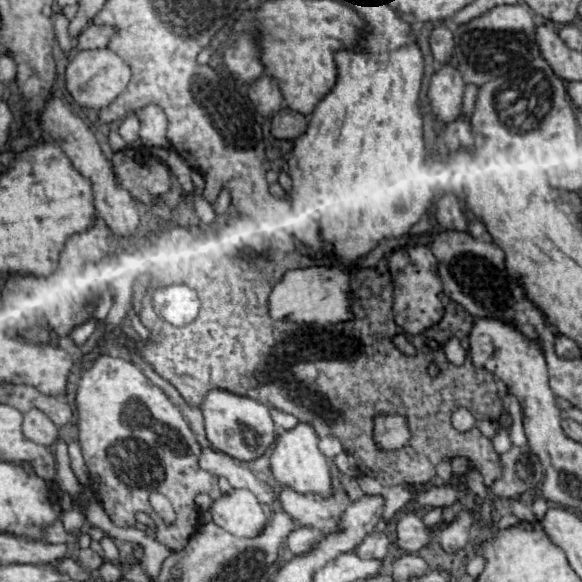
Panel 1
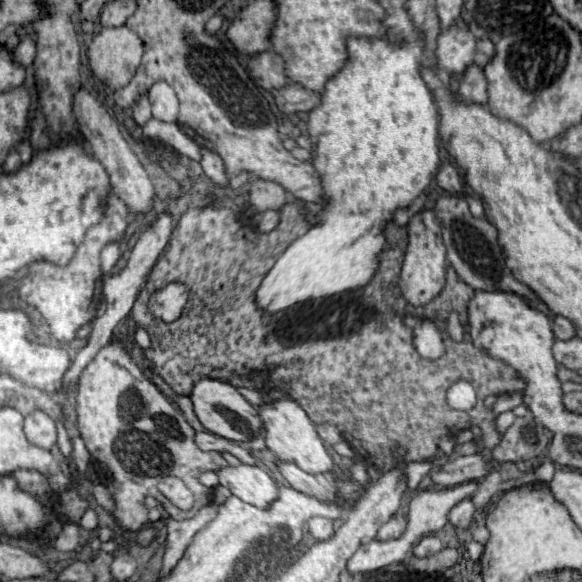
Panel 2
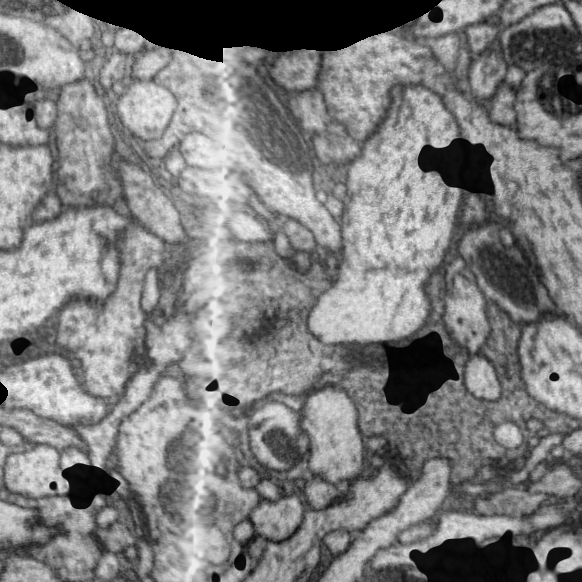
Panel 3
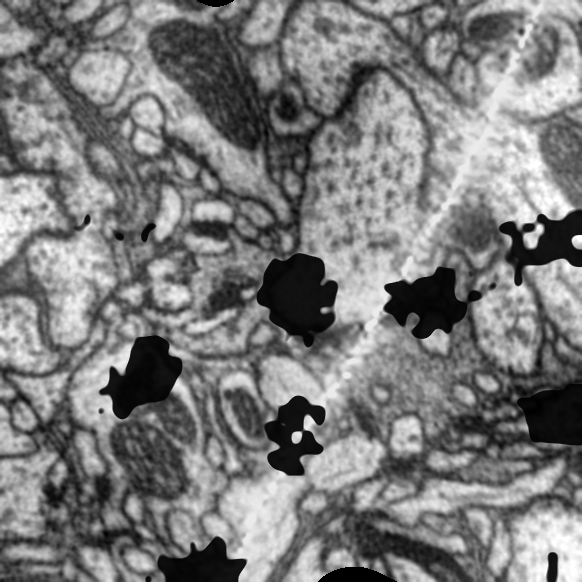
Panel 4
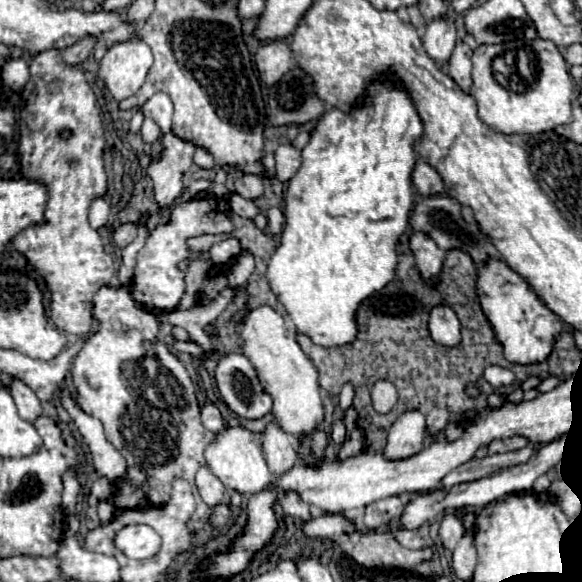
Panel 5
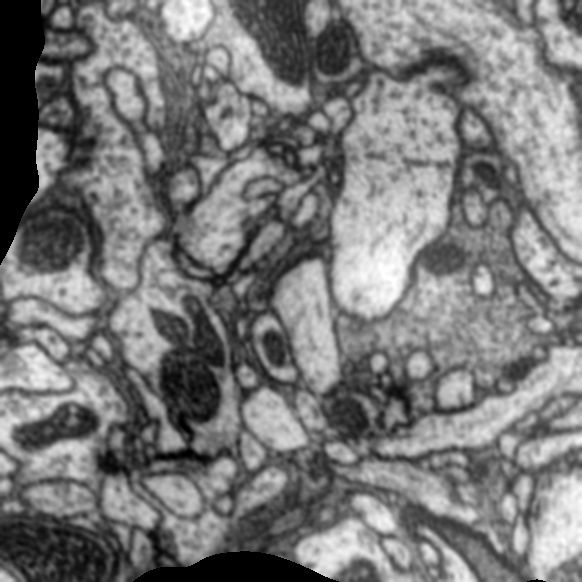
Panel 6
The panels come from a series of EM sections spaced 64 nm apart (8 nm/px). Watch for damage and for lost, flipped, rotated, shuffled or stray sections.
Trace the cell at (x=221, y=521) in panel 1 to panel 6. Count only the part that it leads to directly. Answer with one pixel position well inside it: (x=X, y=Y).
(x=267, y=414)

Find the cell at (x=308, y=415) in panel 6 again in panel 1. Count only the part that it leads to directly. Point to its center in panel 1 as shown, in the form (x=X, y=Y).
(x=309, y=511)

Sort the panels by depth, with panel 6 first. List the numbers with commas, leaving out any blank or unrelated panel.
6, 5, 4, 3, 2, 1

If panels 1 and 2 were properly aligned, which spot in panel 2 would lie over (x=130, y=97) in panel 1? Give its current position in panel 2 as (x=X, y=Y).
(x=142, y=75)

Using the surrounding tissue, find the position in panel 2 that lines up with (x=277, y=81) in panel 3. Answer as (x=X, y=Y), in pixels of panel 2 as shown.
(x=240, y=41)

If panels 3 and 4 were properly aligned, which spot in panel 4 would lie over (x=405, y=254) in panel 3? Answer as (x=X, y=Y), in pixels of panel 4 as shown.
(x=368, y=234)

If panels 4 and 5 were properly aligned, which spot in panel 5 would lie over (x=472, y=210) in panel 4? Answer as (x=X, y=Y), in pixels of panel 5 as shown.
(x=469, y=221)

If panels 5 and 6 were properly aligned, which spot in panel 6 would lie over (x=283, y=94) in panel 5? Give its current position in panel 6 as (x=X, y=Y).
(x=325, y=53)

